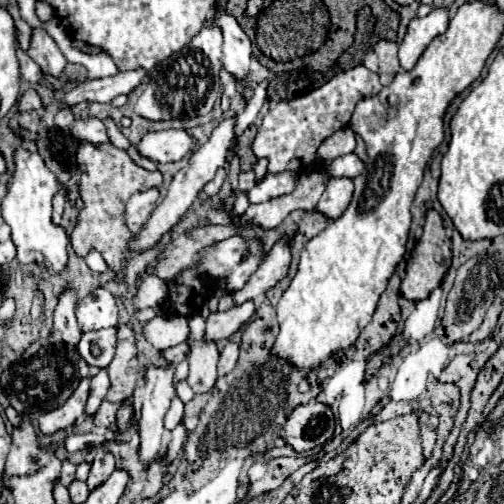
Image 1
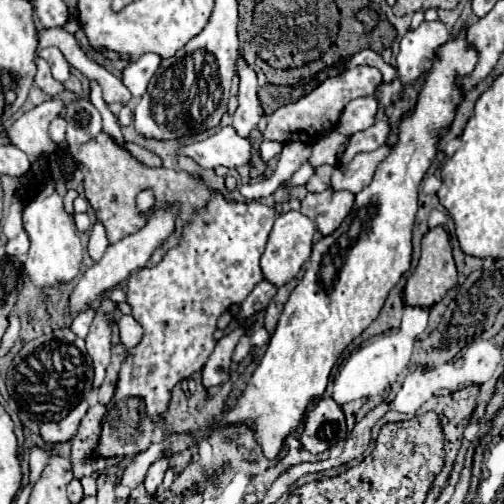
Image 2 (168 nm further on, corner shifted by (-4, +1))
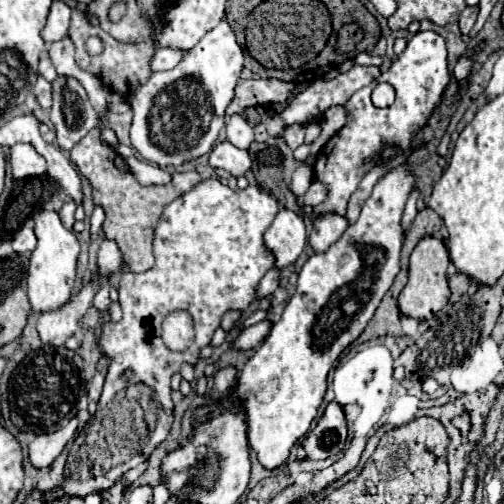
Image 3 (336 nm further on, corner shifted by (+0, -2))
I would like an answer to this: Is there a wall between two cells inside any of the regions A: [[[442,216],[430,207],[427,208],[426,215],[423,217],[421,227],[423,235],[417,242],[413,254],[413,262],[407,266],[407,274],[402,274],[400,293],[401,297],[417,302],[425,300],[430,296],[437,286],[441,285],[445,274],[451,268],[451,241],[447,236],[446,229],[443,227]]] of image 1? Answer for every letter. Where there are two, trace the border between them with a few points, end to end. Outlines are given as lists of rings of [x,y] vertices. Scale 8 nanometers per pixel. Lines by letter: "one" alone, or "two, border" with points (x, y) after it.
A: one

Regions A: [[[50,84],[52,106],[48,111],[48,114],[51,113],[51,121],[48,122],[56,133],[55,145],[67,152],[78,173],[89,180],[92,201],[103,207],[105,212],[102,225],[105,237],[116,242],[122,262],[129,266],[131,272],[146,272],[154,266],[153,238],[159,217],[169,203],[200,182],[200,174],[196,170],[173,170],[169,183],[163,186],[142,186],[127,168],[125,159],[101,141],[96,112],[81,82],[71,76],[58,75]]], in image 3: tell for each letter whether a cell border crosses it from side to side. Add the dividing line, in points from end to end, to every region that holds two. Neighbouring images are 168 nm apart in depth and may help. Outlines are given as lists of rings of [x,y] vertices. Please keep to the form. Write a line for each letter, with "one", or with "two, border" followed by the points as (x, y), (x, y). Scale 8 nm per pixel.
A: two, border (97, 127), (93, 127), (67, 152)

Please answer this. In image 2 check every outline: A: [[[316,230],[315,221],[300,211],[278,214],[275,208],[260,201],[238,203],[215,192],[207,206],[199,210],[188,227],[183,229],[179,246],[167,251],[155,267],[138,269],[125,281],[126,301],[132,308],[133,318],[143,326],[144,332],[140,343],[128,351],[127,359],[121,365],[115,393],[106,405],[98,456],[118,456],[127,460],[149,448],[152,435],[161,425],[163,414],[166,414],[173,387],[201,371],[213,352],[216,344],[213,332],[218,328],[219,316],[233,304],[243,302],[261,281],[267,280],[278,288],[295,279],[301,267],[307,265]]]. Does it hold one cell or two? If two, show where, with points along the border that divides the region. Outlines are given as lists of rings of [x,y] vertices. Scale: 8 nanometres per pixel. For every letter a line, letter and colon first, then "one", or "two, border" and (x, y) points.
A: two, border (278, 214), (267, 235), (266, 244), (263, 247), (259, 260), (259, 268), (264, 279)

